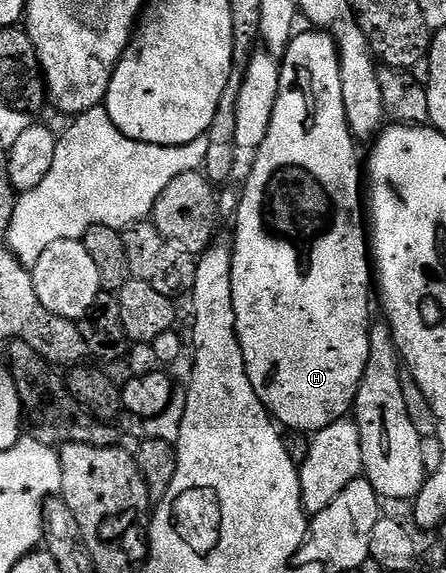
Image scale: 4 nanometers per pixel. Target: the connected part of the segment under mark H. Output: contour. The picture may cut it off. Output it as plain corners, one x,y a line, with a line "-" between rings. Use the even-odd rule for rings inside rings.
307,29
307,32
296,34
292,39
290,49
287,54
282,56
281,70
279,73
279,96
277,97
277,105
273,111
271,118
271,128
265,137
265,141
261,141
259,150
254,152
251,163
251,172
247,175
247,184
243,187
243,196
239,199
239,212
235,215
235,239
233,238
233,261
232,261
232,285
233,285
233,303
235,309
235,320
237,321
237,333
241,341
241,351
245,357
245,365
247,366
247,376
253,385
253,389
257,393
257,397
262,403
267,406
271,413
272,419
276,424
282,425
284,428
292,427
295,431
308,431
314,433
325,429
329,425
333,425
337,420
344,418
355,406
355,395
359,392
359,383
363,380
365,367
369,361
369,351
371,349
371,329
373,326
373,318
371,319
371,291
373,295
373,263
369,258
369,231
365,226
365,199
359,196
359,155
355,152
357,140
351,133
351,127
347,123
347,114
345,113
345,101
343,100
343,78
341,77
341,65
339,64
339,49
335,42
335,36
322,29

